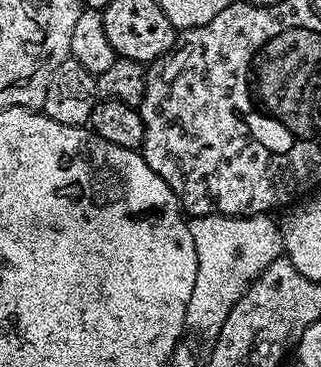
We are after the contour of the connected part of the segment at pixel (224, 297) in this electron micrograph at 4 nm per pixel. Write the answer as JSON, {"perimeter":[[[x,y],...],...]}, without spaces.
{"perimeter":[[[211,214],[201,218],[192,218],[188,222],[190,236],[194,236],[194,252],[198,252],[198,276],[194,276],[194,292],[190,292],[190,304],[186,304],[185,327],[200,338],[214,340],[220,335],[226,316],[238,304],[238,300],[247,292],[249,286],[259,278],[262,271],[275,258],[284,254],[284,236],[279,225],[272,223],[269,215],[256,215],[250,218],[231,218],[225,214]]]}

